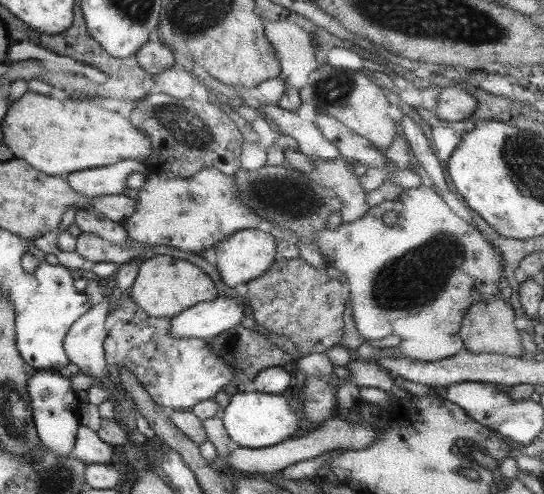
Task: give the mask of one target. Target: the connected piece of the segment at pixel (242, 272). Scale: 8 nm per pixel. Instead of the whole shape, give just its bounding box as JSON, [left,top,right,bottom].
[214,229,276,289]

